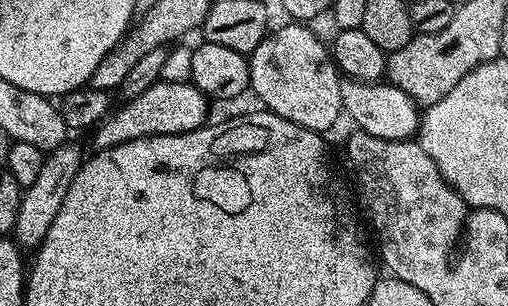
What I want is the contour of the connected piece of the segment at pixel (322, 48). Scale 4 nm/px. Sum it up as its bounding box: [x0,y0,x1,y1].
[249,22,343,133]

